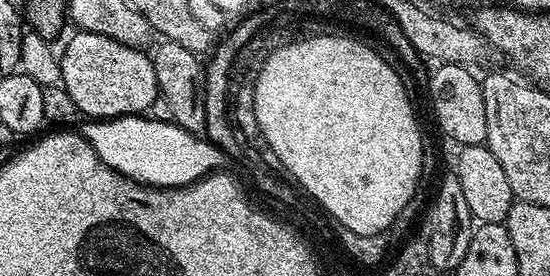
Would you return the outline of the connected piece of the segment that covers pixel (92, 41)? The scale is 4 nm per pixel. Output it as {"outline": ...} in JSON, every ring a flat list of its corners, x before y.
{"outline":[[74,33,74,38,60,51,61,85,71,92,78,111,90,119,121,118,144,115,159,97,153,59,144,49,119,44,107,36]]}

